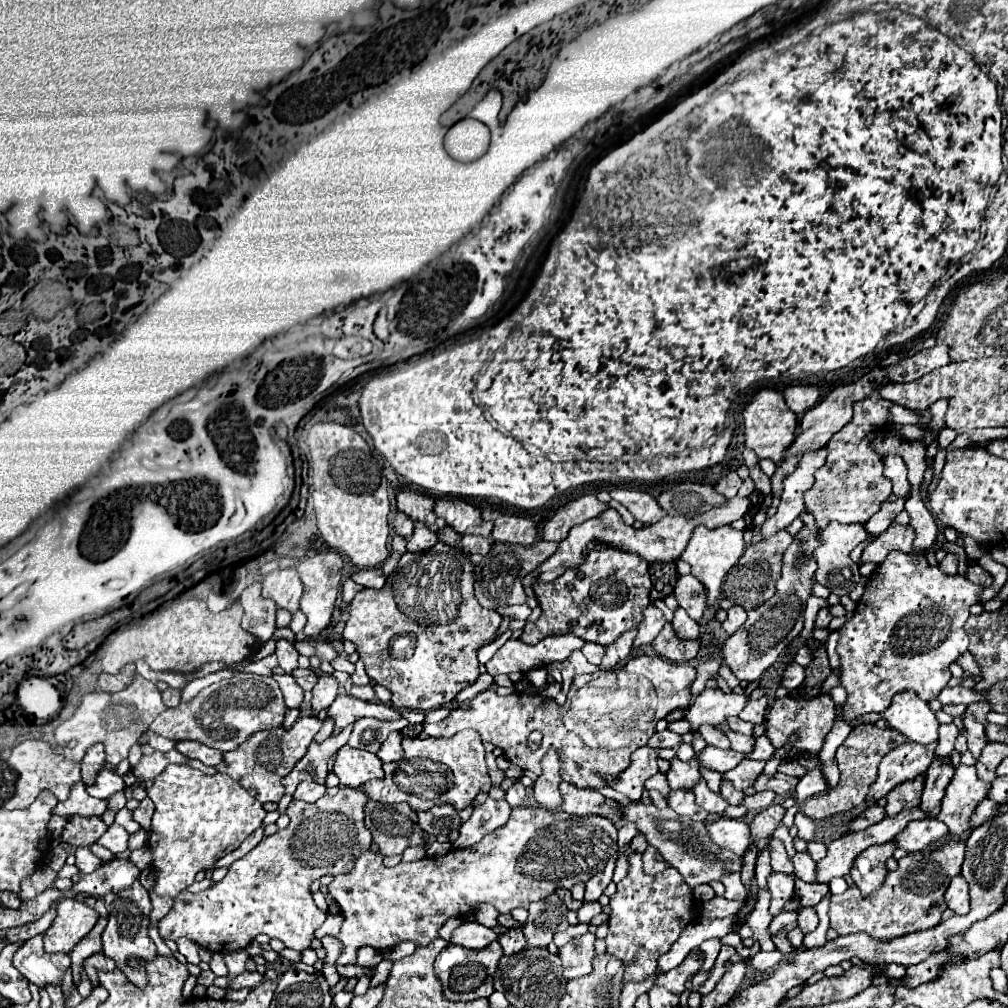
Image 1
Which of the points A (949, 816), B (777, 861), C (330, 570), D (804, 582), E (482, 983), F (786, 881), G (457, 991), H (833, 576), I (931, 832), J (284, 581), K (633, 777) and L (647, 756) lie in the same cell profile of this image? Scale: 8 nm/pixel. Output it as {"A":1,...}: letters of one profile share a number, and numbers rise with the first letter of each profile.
{"A":1,"B":2,"C":3,"D":4,"E":5,"F":6,"G":5,"H":7,"I":8,"J":9,"K":10,"L":10}

